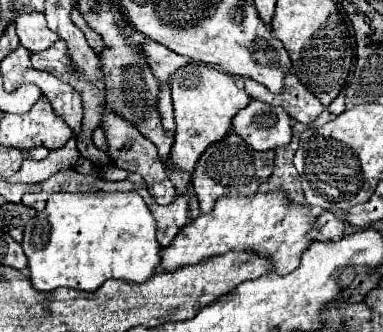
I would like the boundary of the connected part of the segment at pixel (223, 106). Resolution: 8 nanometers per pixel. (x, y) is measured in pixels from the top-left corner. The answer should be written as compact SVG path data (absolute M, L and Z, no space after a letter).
M189 64L189 68L179 68L171 76L171 94L177 122L173 150L179 152L181 148L185 150L185 156L187 152L191 154L195 150L197 158L205 152L207 146L221 140L231 130L233 116L251 102L251 96L239 86L235 86L235 80L229 78L227 74L217 72L215 68L209 66L193 66L193 64Z

